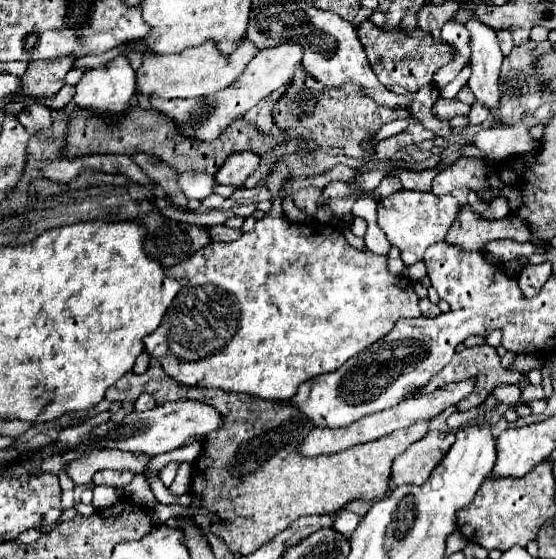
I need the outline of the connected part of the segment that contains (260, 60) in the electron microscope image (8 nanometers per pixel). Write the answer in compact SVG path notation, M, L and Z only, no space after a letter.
M281 42L273 46L271 50L259 50L257 56L249 62L245 72L225 90L219 90L211 96L203 98L185 98L185 100L163 100L163 98L151 98L151 104L155 110L171 118L177 126L177 132L187 138L195 138L201 142L215 140L221 132L225 132L237 118L245 116L257 102L267 98L273 90L285 86L295 66L301 62L301 46L297 42Z

